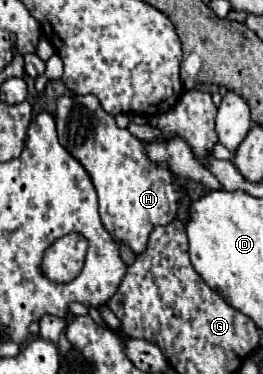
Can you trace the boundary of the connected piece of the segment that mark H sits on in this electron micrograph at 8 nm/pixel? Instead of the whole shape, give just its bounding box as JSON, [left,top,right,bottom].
[55,94,187,254]

